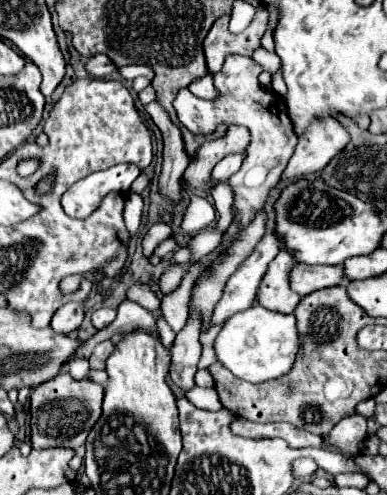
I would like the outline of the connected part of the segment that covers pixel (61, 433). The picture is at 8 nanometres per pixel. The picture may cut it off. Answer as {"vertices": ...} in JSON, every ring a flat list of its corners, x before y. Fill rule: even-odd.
{"vertices":[[59,373,51,381,37,385,31,393,31,433,55,433,55,447,77,449,85,443,87,433,101,415,103,387,87,379,73,381,67,373]]}

